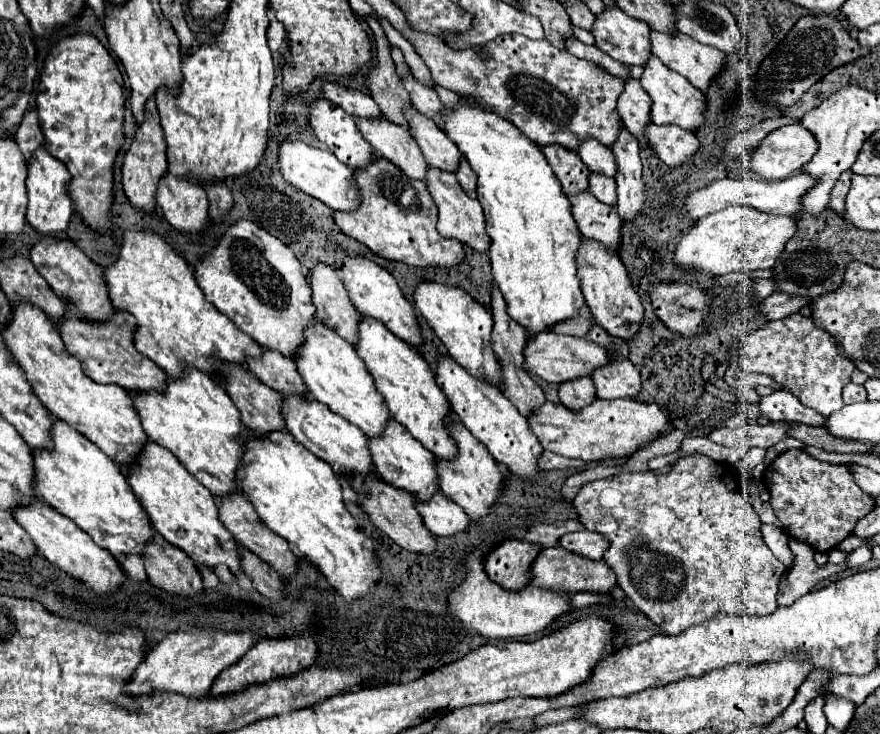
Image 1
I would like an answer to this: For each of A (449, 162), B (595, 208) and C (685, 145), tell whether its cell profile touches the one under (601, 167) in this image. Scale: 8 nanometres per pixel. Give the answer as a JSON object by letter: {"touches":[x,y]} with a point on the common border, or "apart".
{"A":"apart","B":"apart","C":"apart"}

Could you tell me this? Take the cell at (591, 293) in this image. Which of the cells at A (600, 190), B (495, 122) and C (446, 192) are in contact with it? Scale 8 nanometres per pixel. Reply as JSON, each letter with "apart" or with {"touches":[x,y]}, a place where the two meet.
{"A":"apart","B":{"touches":[577,273]},"C":"apart"}

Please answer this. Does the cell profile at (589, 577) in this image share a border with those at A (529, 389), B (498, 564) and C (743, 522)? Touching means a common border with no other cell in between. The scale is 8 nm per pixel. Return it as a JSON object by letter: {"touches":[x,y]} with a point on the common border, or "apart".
{"A":"apart","B":{"touches":[533,562]},"C":{"touches":[612,569]}}

